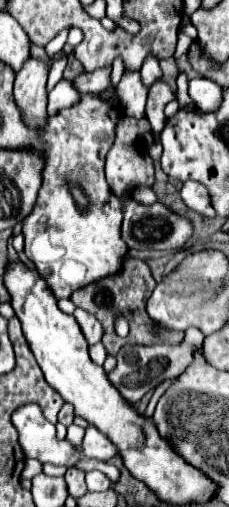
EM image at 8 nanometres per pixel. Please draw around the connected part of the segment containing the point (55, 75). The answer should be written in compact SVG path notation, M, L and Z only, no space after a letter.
M66 58L64 60L56 60L54 64L52 64L52 68L50 68L50 76L48 76L47 81L47 92L50 92L52 88L54 88L54 84L62 78L62 72L64 72L64 68L66 68Z

